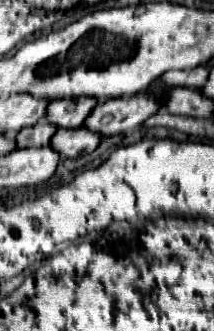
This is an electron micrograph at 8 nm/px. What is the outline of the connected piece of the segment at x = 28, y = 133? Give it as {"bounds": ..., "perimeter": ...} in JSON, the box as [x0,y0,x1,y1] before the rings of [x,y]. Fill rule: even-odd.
{"bounds":[16,120,58,148],"perimeter":[[[48,120],[36,122],[34,126],[30,126],[30,128],[26,128],[26,130],[20,130],[20,132],[18,132],[16,144],[18,144],[18,148],[48,146],[56,130],[58,130],[58,128],[56,128],[52,122],[48,122]]]}

